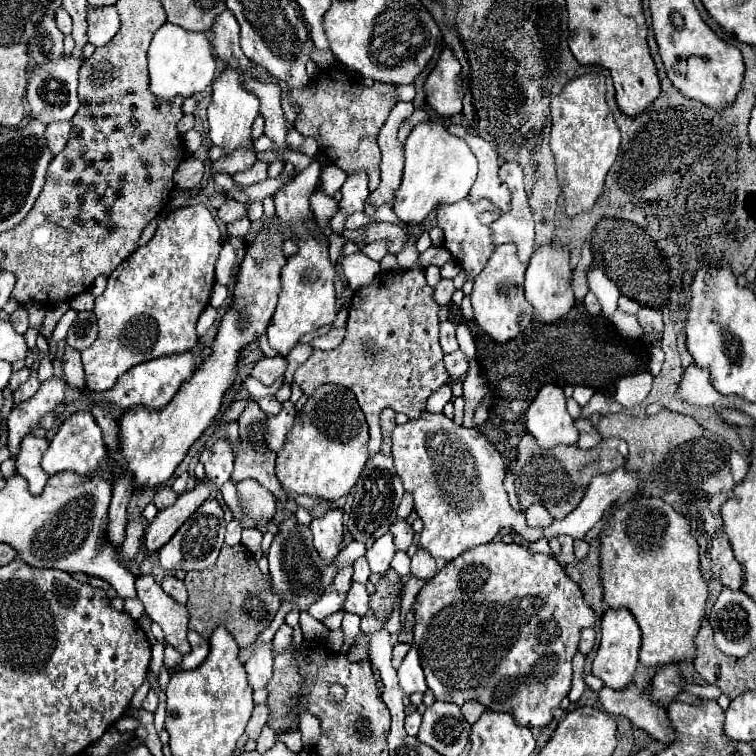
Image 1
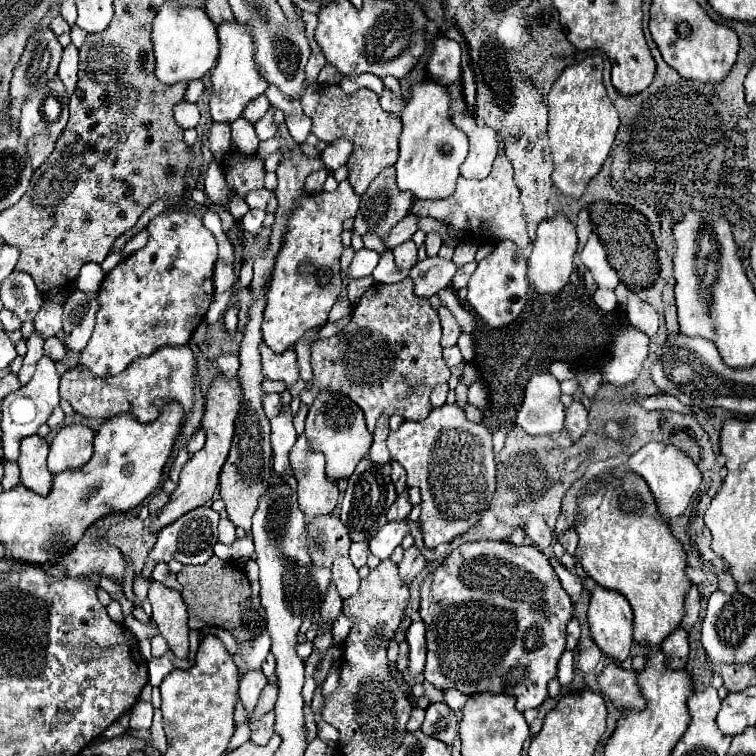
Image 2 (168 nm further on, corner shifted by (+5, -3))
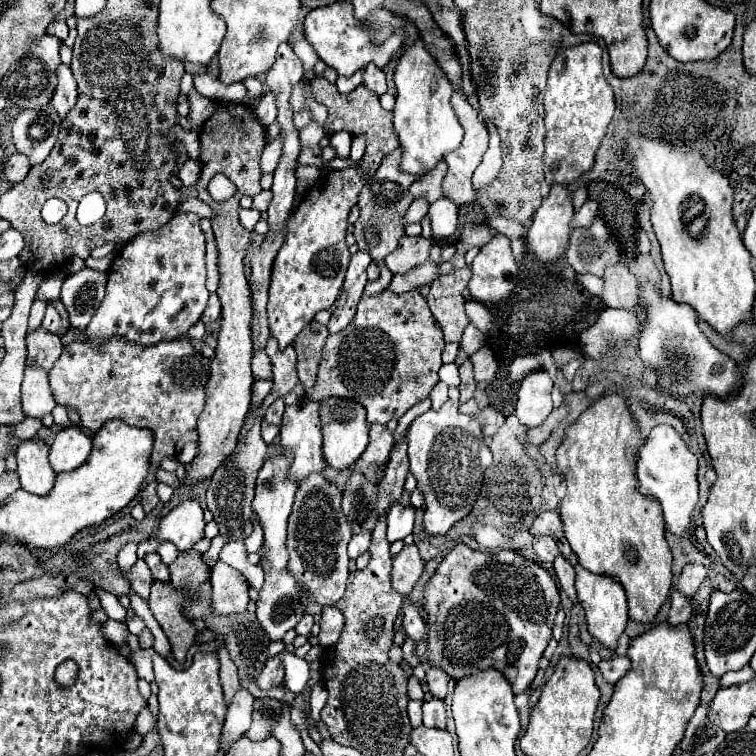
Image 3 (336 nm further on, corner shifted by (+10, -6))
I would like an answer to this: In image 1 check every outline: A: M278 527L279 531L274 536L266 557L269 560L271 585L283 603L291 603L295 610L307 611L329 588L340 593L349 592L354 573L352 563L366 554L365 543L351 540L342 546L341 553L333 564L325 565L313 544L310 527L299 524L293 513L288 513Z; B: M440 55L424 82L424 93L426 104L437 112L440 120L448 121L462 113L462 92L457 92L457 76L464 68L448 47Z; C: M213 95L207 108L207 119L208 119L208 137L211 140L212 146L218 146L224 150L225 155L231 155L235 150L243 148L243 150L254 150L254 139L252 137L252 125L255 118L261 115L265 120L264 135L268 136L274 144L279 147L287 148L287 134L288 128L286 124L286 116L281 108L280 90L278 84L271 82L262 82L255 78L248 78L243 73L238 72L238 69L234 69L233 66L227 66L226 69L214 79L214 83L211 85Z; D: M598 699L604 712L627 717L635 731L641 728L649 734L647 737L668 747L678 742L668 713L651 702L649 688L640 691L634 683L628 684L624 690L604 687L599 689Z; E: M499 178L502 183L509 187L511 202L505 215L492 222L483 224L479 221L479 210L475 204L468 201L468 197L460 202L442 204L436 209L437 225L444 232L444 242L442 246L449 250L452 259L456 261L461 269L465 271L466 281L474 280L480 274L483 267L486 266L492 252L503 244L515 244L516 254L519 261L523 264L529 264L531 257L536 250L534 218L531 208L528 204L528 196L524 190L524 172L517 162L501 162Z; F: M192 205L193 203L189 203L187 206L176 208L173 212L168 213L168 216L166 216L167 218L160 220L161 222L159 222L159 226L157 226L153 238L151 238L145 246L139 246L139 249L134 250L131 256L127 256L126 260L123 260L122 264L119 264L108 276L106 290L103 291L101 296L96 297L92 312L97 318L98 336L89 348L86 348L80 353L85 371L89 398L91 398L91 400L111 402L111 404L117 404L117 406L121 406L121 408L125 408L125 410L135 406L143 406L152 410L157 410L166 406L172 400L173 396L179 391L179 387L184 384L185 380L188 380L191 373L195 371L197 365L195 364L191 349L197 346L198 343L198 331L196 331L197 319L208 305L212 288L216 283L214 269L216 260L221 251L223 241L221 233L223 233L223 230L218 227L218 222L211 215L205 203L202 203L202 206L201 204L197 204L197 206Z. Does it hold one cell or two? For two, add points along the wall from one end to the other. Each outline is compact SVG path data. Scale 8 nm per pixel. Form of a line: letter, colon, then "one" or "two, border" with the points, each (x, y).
A: two, border (351, 563), (343, 564), (337, 570), (332, 579), (331, 587)
B: one
C: two, border (245, 76), (241, 80), (241, 84), (258, 100), (259, 114)
D: one
E: one
F: two, border (190, 351), (162, 355), (137, 363), (125, 371), (111, 387), (104, 391), (89, 393)

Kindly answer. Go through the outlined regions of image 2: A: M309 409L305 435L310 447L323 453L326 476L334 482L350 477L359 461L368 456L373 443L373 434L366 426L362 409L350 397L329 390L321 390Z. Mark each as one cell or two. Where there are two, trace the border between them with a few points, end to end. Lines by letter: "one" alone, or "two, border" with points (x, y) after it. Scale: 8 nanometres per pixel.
A: one

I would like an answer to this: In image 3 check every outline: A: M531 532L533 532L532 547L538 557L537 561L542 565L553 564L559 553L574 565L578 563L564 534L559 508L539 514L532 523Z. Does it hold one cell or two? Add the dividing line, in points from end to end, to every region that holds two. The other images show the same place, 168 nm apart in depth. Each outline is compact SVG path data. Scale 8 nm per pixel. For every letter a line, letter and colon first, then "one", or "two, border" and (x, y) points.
A: two, border (533, 535), (548, 535), (555, 542), (560, 552)

